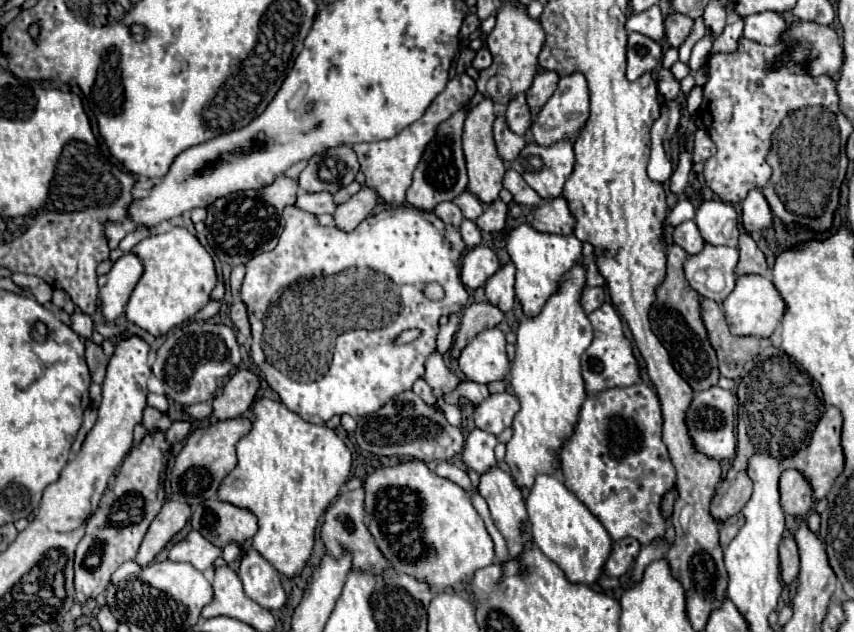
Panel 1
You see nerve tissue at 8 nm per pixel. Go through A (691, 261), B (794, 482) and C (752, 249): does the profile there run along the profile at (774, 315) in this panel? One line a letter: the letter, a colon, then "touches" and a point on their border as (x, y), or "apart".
A: touches (731, 291)
B: apart
C: touches (753, 273)

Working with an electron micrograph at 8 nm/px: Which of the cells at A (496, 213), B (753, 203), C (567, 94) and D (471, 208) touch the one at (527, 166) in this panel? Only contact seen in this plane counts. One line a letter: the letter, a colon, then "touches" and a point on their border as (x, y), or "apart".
A: apart
B: apart
C: touches (553, 143)
D: apart

